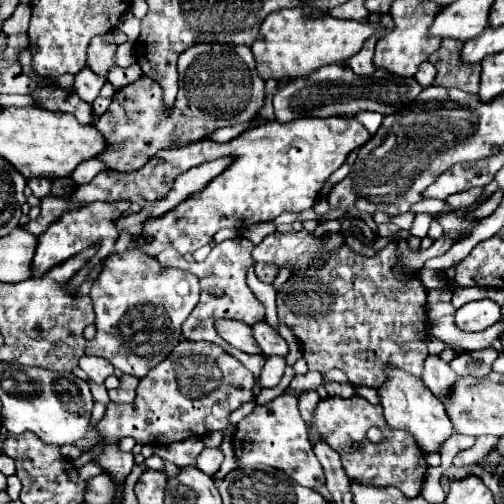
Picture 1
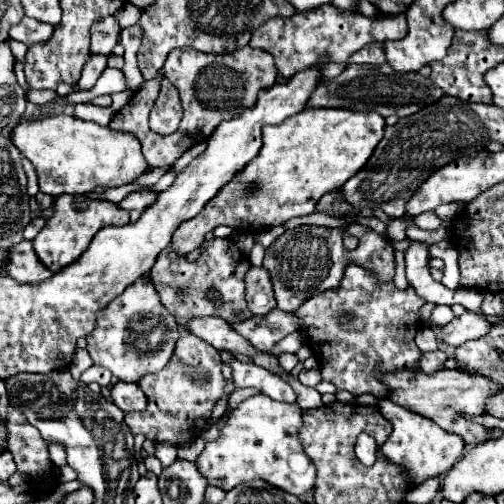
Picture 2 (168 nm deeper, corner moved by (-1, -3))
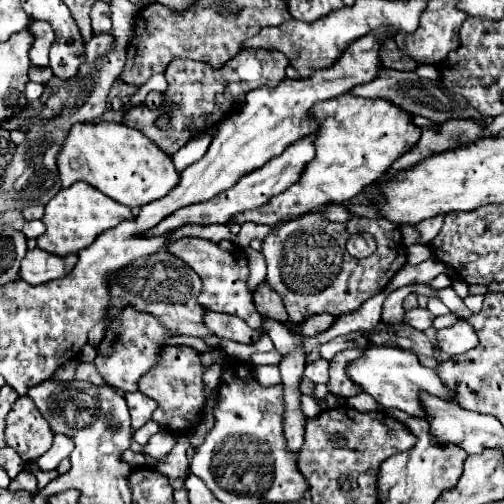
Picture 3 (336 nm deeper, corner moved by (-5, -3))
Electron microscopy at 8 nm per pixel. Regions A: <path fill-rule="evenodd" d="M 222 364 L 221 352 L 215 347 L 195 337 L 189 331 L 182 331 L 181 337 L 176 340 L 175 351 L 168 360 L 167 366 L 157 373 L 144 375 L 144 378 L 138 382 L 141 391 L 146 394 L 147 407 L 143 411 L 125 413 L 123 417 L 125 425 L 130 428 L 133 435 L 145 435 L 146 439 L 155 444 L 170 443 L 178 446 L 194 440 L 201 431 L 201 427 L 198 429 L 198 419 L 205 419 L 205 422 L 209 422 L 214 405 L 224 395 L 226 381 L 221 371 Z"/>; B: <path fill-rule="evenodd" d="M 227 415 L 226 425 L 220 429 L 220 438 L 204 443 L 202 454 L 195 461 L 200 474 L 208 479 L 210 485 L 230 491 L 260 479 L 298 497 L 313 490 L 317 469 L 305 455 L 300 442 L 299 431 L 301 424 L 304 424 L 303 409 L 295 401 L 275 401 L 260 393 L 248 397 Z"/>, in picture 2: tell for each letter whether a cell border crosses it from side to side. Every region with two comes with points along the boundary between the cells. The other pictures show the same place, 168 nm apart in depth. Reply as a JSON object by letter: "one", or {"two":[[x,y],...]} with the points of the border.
{"A":"one","B":"one"}

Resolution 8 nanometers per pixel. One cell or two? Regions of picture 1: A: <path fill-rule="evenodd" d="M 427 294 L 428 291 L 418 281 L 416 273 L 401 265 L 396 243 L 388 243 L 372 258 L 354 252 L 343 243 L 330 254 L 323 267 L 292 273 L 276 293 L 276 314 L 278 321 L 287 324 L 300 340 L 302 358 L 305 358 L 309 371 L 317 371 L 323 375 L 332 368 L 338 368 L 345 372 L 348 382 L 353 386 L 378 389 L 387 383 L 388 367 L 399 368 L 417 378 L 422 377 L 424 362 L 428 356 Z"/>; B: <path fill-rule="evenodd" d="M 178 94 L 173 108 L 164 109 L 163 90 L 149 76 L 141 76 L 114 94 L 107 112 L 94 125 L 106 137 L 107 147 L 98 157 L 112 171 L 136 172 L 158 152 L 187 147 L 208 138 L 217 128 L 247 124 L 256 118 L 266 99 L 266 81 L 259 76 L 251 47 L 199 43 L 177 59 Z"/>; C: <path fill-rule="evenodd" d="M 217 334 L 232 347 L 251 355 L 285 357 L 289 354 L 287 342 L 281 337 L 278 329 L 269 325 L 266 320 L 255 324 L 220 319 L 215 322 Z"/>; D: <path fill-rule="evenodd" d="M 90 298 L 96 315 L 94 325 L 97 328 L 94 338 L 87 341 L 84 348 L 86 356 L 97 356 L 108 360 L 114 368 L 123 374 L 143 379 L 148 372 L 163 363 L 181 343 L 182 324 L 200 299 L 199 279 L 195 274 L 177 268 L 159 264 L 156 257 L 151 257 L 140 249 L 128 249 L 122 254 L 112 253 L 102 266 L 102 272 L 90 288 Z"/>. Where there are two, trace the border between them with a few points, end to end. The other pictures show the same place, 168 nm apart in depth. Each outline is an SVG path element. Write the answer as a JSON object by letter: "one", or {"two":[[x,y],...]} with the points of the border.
{"A":"one","B":"one","C":{"two":[[252,325],[251,335],[263,354]]},"D":"one"}

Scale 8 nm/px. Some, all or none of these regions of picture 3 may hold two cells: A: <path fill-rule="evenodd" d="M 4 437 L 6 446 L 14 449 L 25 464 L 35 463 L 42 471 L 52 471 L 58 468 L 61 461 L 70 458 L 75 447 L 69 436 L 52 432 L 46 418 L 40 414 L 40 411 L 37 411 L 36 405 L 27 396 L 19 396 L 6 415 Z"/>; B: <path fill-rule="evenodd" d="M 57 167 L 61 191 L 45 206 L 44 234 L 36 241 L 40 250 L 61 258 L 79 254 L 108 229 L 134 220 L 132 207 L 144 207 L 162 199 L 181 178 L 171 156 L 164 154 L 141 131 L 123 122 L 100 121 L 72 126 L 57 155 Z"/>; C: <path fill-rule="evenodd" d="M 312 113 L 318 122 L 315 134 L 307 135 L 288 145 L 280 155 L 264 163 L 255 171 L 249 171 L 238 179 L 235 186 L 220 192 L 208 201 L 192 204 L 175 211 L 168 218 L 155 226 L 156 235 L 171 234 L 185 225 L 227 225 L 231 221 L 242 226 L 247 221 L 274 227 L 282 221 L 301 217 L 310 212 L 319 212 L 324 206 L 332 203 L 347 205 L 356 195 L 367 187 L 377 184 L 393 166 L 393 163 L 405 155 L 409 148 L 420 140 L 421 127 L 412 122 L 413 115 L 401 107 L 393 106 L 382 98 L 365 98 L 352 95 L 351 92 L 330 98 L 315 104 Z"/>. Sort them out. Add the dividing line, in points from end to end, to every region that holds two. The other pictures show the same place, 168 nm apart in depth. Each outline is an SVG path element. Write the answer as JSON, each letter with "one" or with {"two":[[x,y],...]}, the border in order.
{"A":{"two":[[55,434],[52,438],[52,444],[35,462]]},"B":{"two":[[61,189],[75,181],[85,181],[130,208]]},"C":{"two":[[315,133],[314,157],[301,171],[298,179],[268,202],[239,213],[231,220]]}}

